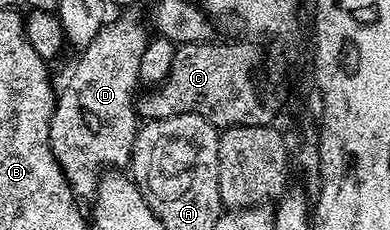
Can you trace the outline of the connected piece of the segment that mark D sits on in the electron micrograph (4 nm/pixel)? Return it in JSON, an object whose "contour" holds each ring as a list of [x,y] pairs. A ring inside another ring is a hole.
{"contour":[[[116,18],[101,26],[98,36],[94,36],[94,40],[90,40],[88,46],[83,47],[79,51],[80,59],[76,62],[76,67],[72,70],[72,75],[68,78],[68,83],[64,86],[64,91],[61,89],[56,95],[56,107],[52,113],[50,120],[50,144],[54,156],[58,160],[58,164],[62,168],[62,172],[66,176],[66,180],[70,184],[70,188],[76,193],[77,199],[91,199],[96,193],[96,189],[100,187],[100,179],[109,168],[124,168],[132,161],[132,149],[134,148],[134,140],[136,139],[136,131],[138,129],[138,115],[136,112],[136,104],[138,101],[138,89],[141,85],[140,73],[138,72],[138,64],[142,64],[142,52],[146,48],[150,37],[150,30],[147,25],[144,26],[136,18]]]}

